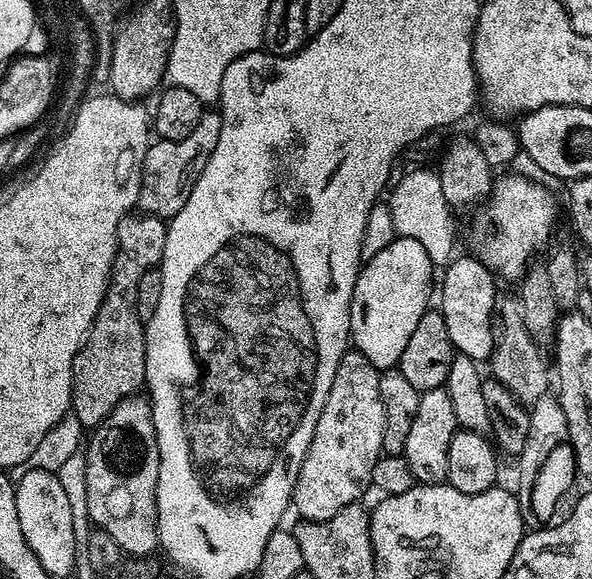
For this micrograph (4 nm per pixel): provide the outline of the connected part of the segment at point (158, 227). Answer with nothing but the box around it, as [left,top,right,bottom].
[71,213,167,429]

